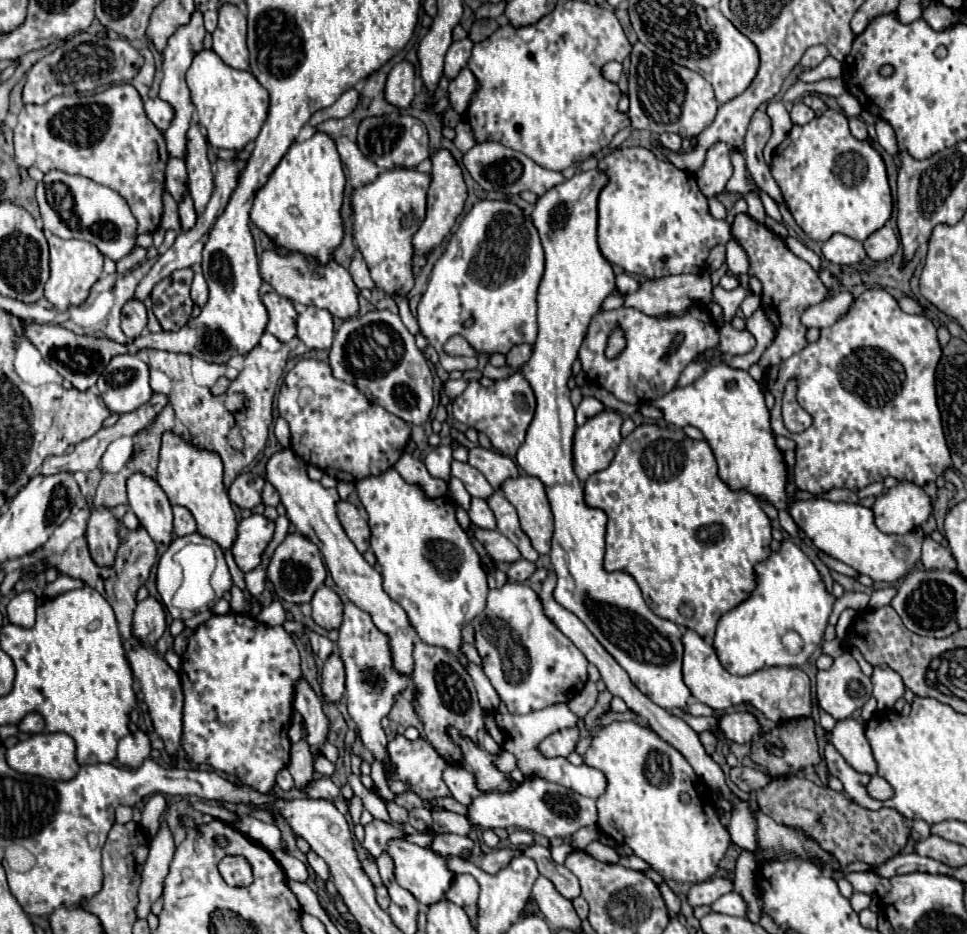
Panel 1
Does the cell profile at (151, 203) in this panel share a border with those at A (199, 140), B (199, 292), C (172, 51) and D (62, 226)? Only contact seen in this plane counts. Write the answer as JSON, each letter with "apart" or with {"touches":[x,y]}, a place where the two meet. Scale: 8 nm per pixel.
{"A":"apart","B":"apart","C":{"touches":[166,145]},"D":{"touches":[105,186]}}

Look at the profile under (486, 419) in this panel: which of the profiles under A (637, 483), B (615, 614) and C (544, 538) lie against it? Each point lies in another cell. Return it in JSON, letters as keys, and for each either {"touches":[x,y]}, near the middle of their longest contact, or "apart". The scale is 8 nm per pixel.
{"A":"apart","B":{"touches":[535,407]},"C":"apart"}

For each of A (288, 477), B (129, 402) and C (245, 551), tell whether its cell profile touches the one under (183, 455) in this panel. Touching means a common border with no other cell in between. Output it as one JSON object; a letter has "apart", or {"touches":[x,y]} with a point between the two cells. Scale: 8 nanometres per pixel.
{"A":"apart","B":"apart","C":{"touches":[235,535]}}

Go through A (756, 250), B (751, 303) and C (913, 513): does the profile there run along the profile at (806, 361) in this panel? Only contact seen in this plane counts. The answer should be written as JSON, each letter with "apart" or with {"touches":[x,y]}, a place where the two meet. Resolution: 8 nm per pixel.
{"A":{"touches":[787,357]},"B":"apart","C":{"touches":[911,482]}}

